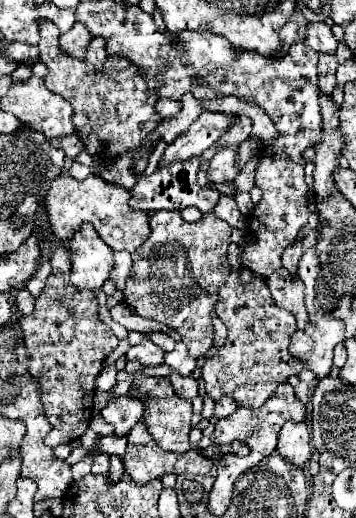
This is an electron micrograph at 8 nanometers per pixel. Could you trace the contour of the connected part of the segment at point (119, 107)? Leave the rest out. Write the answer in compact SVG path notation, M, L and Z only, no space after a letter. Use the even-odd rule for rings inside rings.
M41 21L41 61L47 65L49 73L45 75L45 87L55 91L73 107L73 125L75 133L83 139L89 155L95 157L123 157L127 153L133 155L133 171L141 175L147 167L147 159L151 151L141 151L145 143L149 143L149 135L157 129L163 117L155 111L157 97L147 93L145 79L141 79L141 71L137 71L135 63L129 59L107 59L101 69L89 67L83 59L73 59L61 51L59 45L59 29L51 21Z

